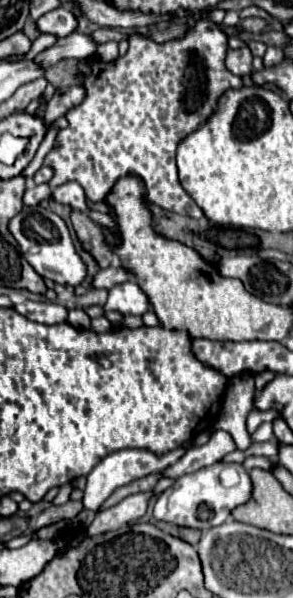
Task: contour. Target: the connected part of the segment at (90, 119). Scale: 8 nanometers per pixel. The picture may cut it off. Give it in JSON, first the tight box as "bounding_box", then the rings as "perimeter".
{"bounding_box":[44,19,242,219],"perimeter":[[[200,19],[196,21],[194,29],[188,31],[186,37],[180,41],[168,41],[164,45],[158,45],[142,35],[132,35],[130,49],[124,57],[118,57],[112,63],[90,61],[94,69],[92,75],[84,79],[88,95],[82,105],[66,113],[68,129],[60,129],[54,149],[44,159],[44,165],[54,167],[54,177],[48,183],[50,189],[56,189],[68,181],[78,181],[92,203],[104,203],[114,185],[118,183],[118,177],[136,175],[146,187],[148,203],[172,213],[200,219],[204,213],[194,203],[194,199],[182,189],[174,157],[180,139],[198,129],[212,115],[218,97],[226,89],[242,87],[242,79],[230,73],[224,65],[226,49],[226,35],[214,23]]]}

